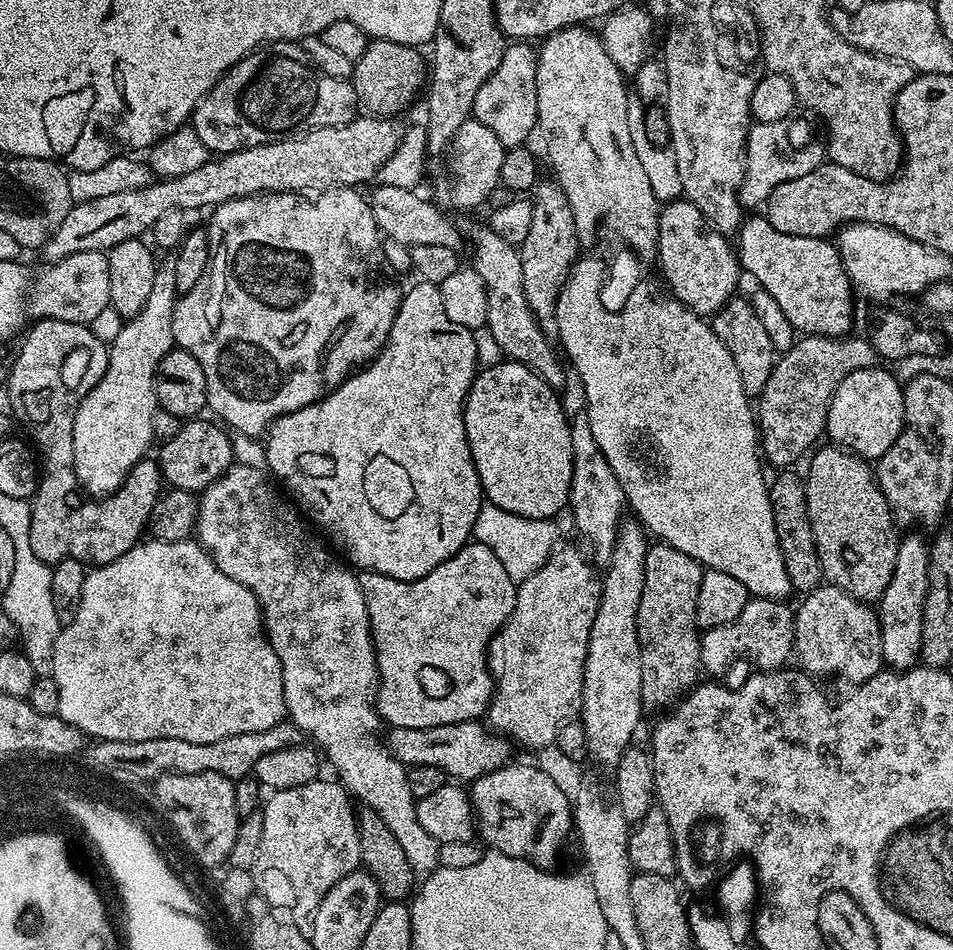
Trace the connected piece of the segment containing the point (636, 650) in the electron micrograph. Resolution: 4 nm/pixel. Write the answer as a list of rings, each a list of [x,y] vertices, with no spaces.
[[[635,518],[621,519],[614,550],[602,572],[600,604],[590,626],[578,719],[584,724],[587,755],[608,766],[616,765],[618,758],[622,758],[624,751],[633,743],[632,735],[640,724],[640,715],[646,712],[642,702],[638,602],[642,602],[642,585],[646,583],[649,547],[650,540],[644,525]]]

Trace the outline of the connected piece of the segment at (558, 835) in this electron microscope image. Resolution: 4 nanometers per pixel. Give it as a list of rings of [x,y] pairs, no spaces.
[[[509,762],[498,770],[471,781],[470,795],[478,825],[478,836],[489,849],[507,856],[516,856],[519,860],[531,860],[537,868],[551,869],[556,860],[556,851],[563,846],[574,832],[573,801],[556,785],[556,780],[548,772],[535,768],[532,764]]]

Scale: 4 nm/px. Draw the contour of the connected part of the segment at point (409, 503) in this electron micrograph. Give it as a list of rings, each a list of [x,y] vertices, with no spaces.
[[[416,282],[416,285],[409,292],[407,289],[403,293],[396,321],[390,330],[388,340],[384,343],[384,351],[377,354],[375,360],[353,372],[329,396],[324,396],[318,402],[314,402],[302,410],[294,410],[290,414],[280,416],[268,429],[266,433],[267,471],[277,481],[280,479],[288,487],[289,493],[287,492],[287,495],[299,505],[302,512],[302,507],[304,507],[305,513],[303,512],[303,515],[309,521],[312,519],[344,551],[342,553],[343,559],[349,565],[399,580],[417,580],[430,574],[430,570],[434,570],[434,566],[446,562],[446,558],[458,554],[458,550],[462,550],[465,544],[469,543],[470,537],[473,535],[475,519],[478,518],[479,508],[486,500],[484,490],[480,487],[478,470],[472,461],[472,451],[468,445],[466,426],[464,425],[464,401],[468,398],[468,391],[478,371],[476,347],[472,333],[473,331],[466,329],[465,326],[458,326],[457,323],[450,321],[445,307],[442,306],[440,285]]]

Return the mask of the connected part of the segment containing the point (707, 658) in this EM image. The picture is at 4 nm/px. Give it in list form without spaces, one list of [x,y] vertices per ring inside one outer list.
[[[749,598],[746,602],[746,606],[742,610],[742,614],[738,614],[738,618],[734,618],[734,622],[726,622],[726,626],[714,626],[713,628],[707,629],[701,635],[700,638],[700,667],[703,669],[705,673],[709,672],[709,677],[712,678],[720,678],[720,675],[723,674],[724,671],[728,668],[728,663],[731,662],[731,660],[736,660],[739,658],[739,656],[745,656],[748,660],[753,660],[754,663],[756,663],[755,667],[760,670],[779,670],[785,665],[789,663],[788,655],[791,657],[794,652],[794,645],[796,643],[796,622],[794,619],[794,612],[793,609],[790,607],[787,608],[789,605],[785,603],[783,600],[762,600],[759,598]]]

